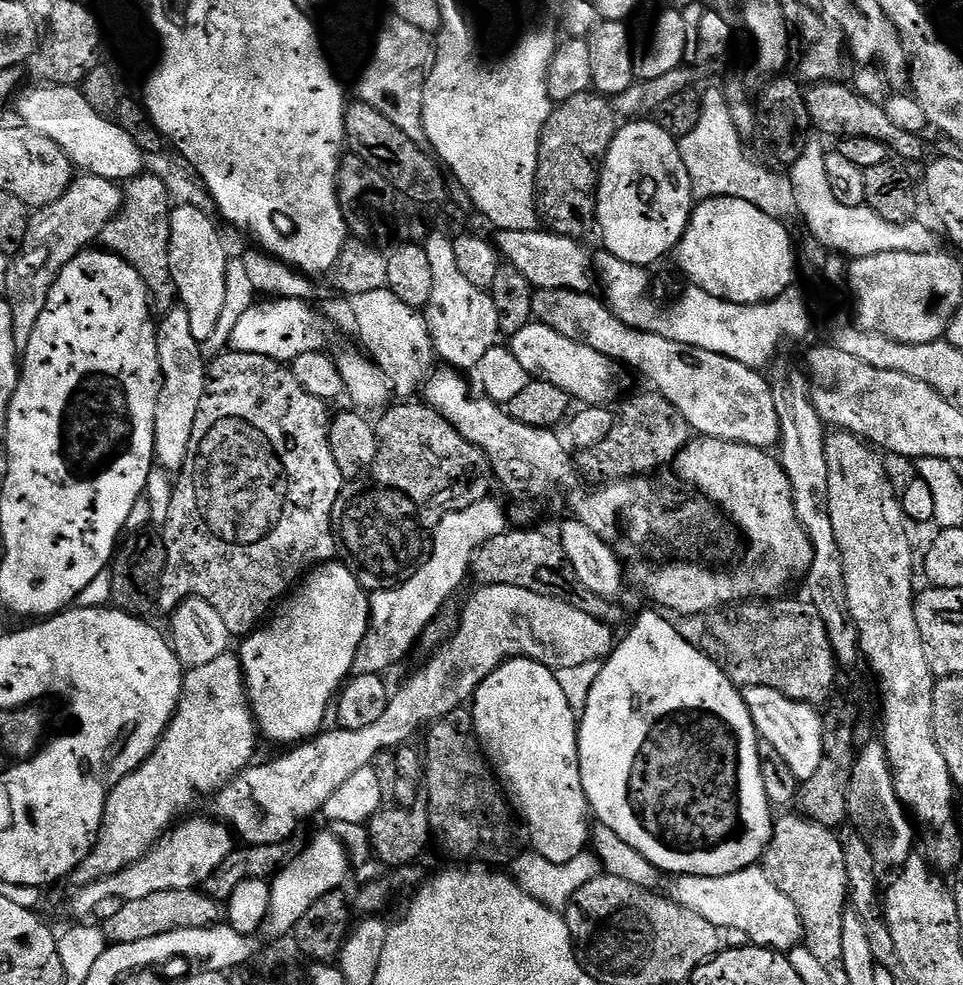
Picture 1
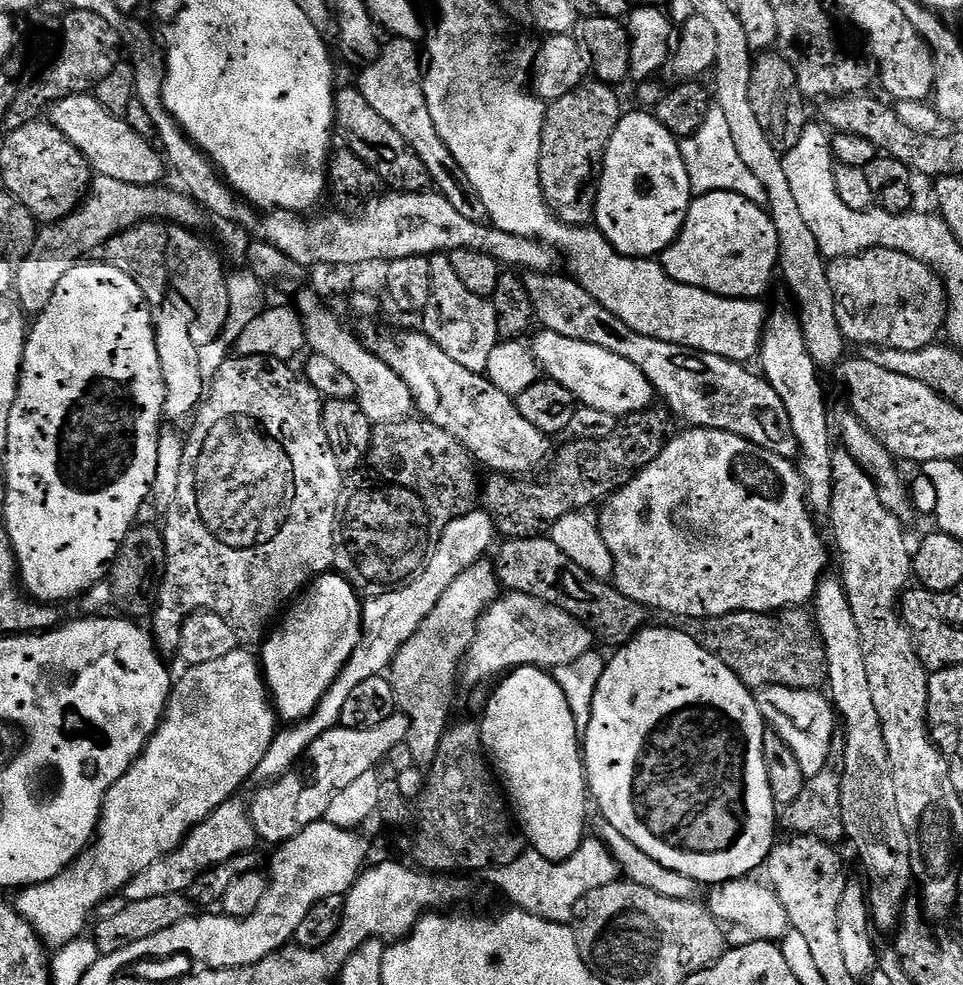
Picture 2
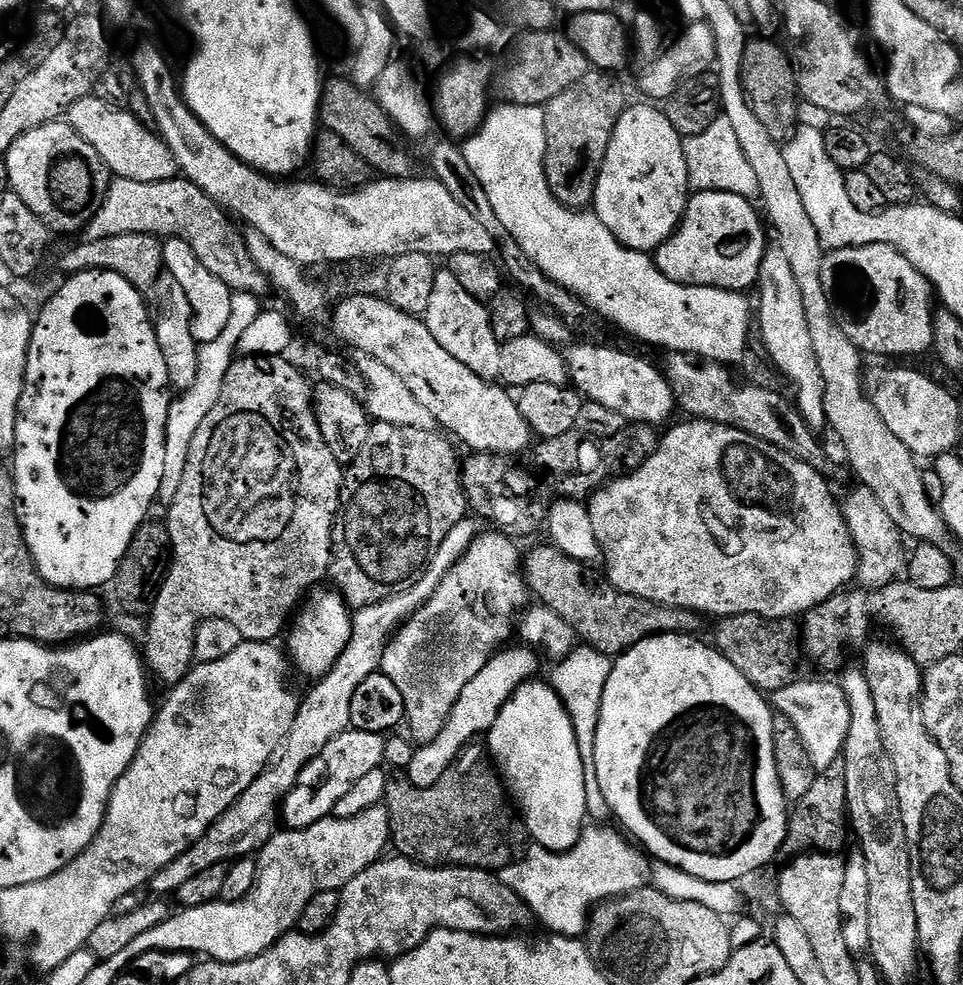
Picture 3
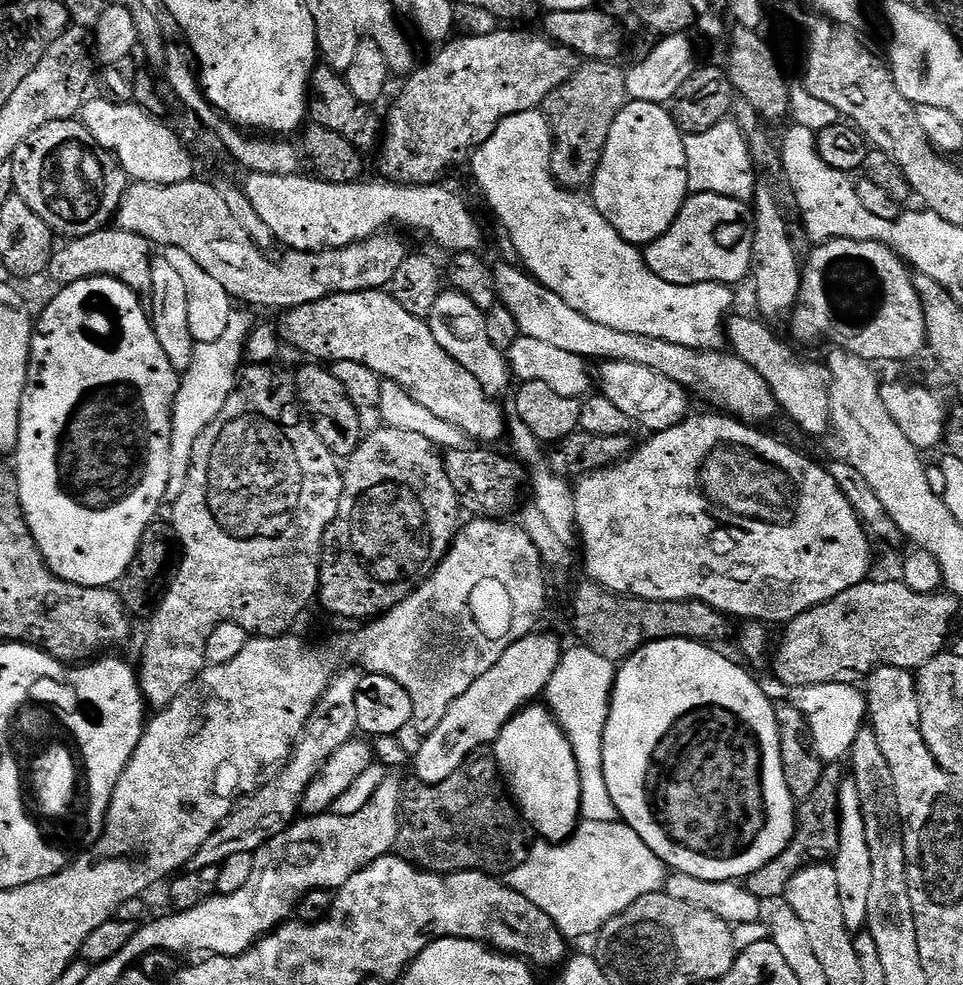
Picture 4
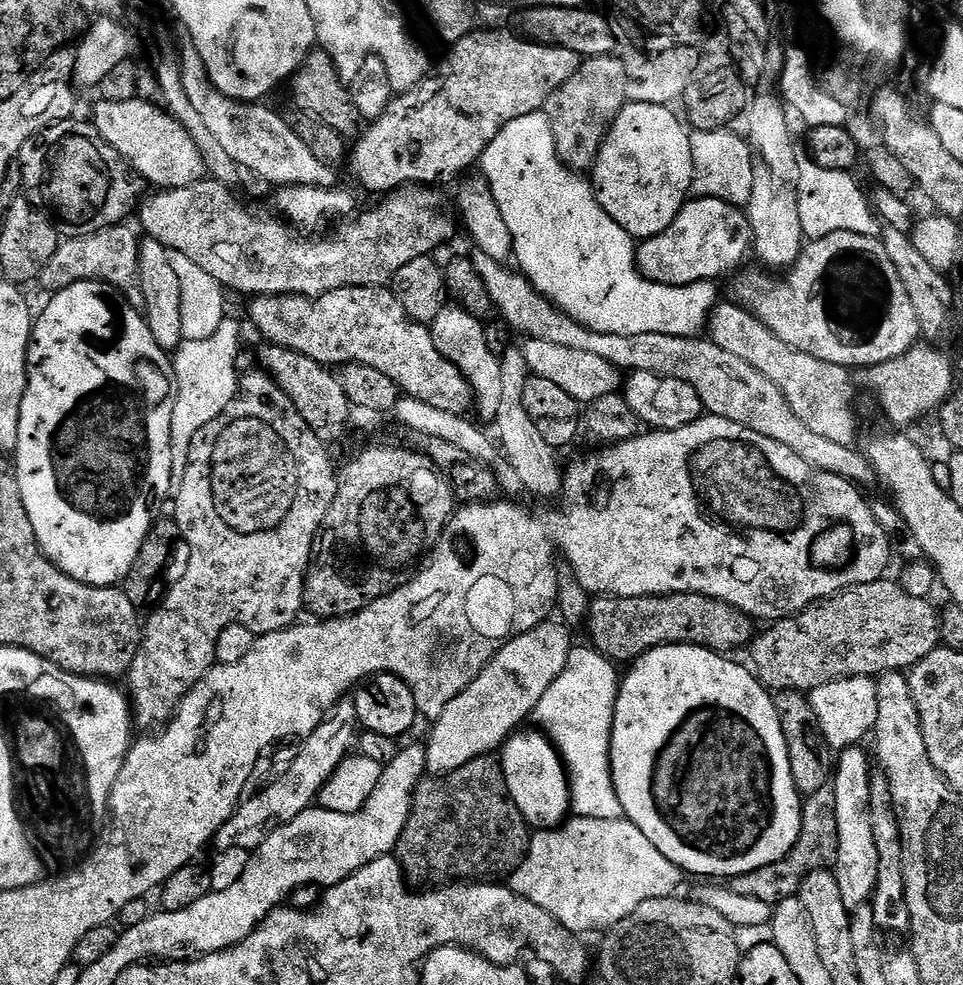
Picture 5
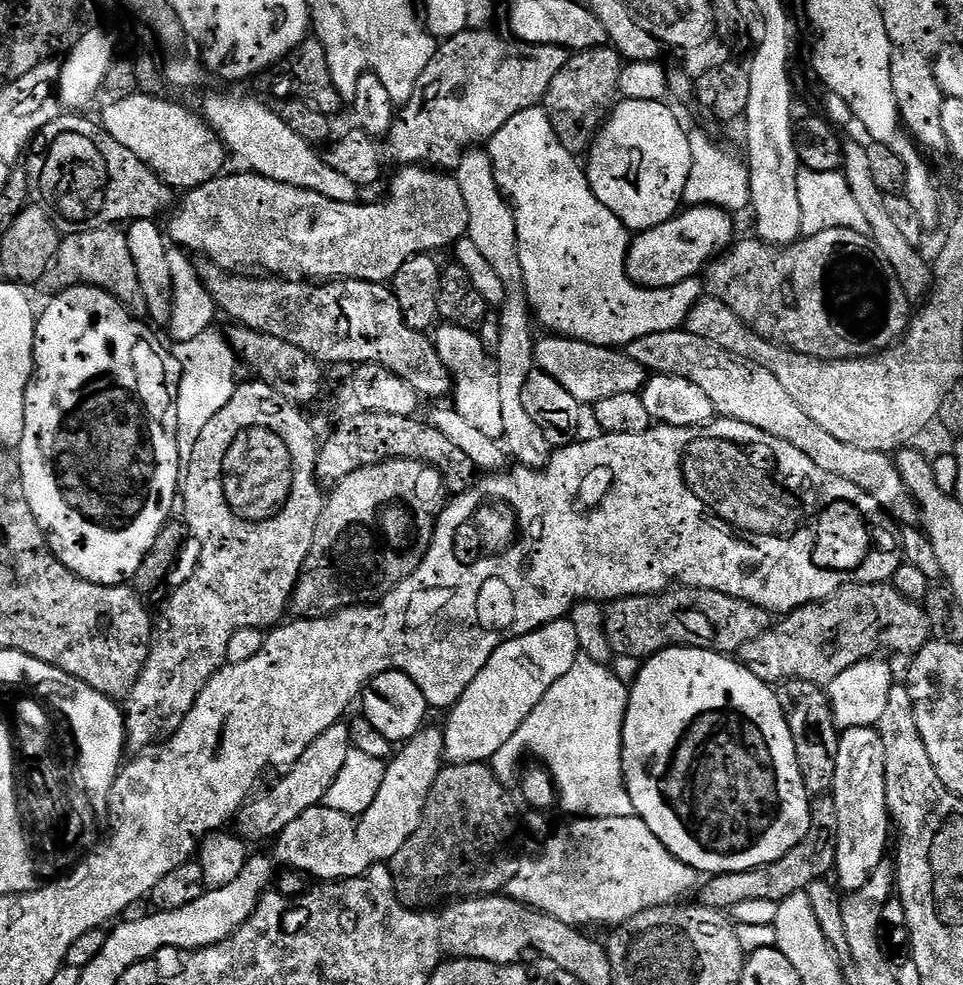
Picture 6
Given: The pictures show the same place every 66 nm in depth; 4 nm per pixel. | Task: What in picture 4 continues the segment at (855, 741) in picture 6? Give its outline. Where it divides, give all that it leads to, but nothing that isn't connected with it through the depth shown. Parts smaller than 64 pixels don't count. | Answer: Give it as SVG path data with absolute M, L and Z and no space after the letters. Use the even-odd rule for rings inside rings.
M852 778L845 779L840 786L840 849L834 861L838 874L838 895L842 901L842 918L846 918L848 931L856 934L865 927L869 909L869 889L873 881L873 867L866 842L866 822L858 786Z

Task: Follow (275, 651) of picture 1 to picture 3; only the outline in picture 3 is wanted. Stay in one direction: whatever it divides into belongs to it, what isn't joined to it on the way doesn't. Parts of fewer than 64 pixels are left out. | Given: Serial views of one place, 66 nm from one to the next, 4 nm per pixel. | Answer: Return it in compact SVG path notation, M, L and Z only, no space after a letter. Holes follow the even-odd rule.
M335 590L320 591L313 591L307 597L306 603L295 613L294 623L291 625L292 633L290 633L291 628L287 633L289 636L286 652L295 671L297 668L302 675L309 676L309 681L312 682L325 676L334 666L334 662L338 662L342 650L346 650L346 646L350 642L352 633L353 613L350 611L348 603Z

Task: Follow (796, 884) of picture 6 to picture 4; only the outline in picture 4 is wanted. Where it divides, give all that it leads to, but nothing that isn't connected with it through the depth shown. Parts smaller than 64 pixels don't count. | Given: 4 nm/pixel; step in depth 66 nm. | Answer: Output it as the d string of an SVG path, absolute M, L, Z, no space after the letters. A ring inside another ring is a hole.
M836 762L825 765L824 775L828 778L818 782L818 788L799 805L798 812L802 819L786 850L782 850L778 858L766 862L762 870L754 870L754 874L746 878L746 887L750 890L750 894L754 894L754 898L758 898L761 902L776 899L779 901L790 886L790 878L794 878L794 874L798 874L810 864L826 864L835 861L840 849L841 781L830 780L830 778L841 774L840 767L842 766Z

